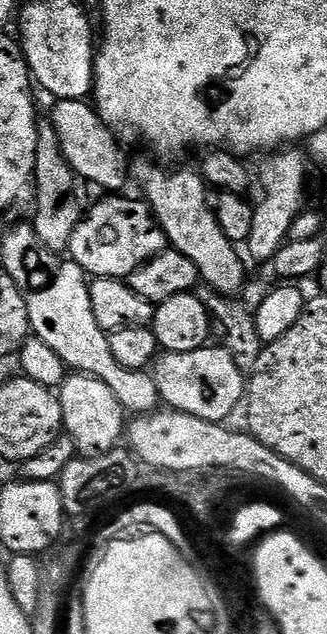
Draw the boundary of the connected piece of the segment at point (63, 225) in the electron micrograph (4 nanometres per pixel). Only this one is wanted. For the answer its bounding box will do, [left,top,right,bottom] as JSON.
[31,120,83,252]

